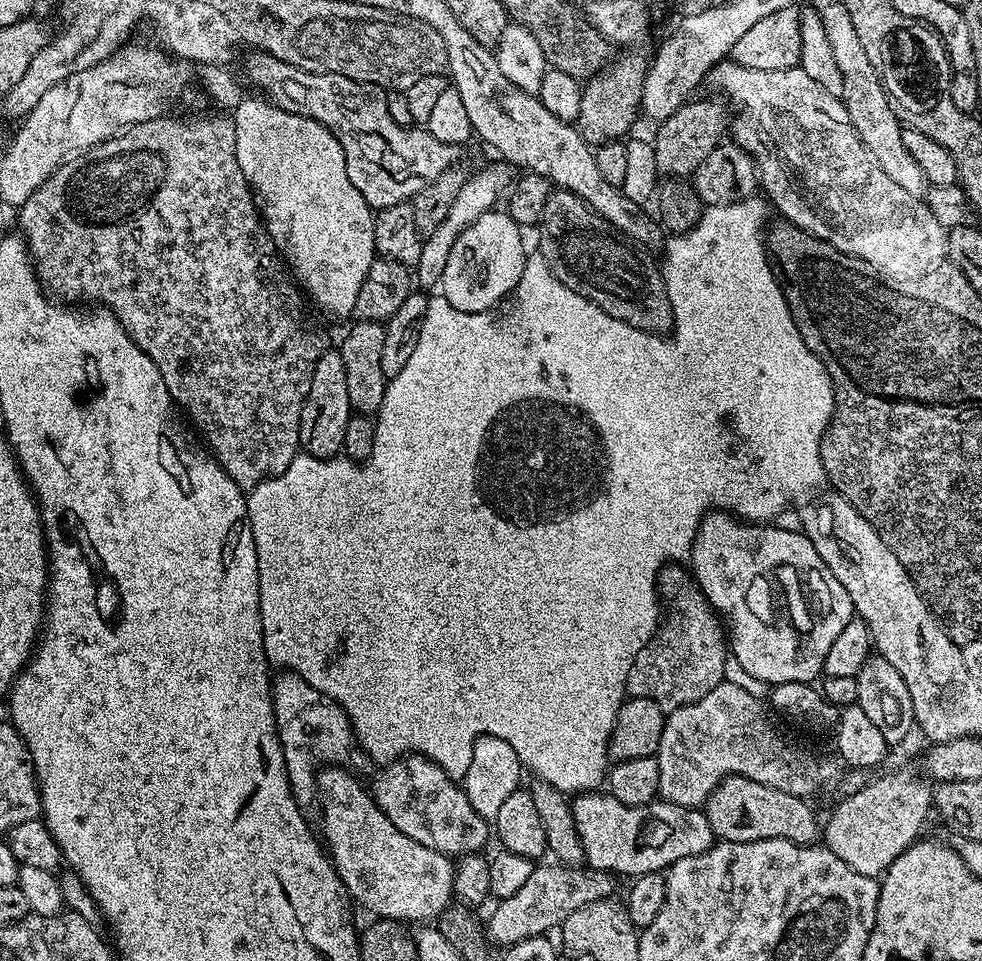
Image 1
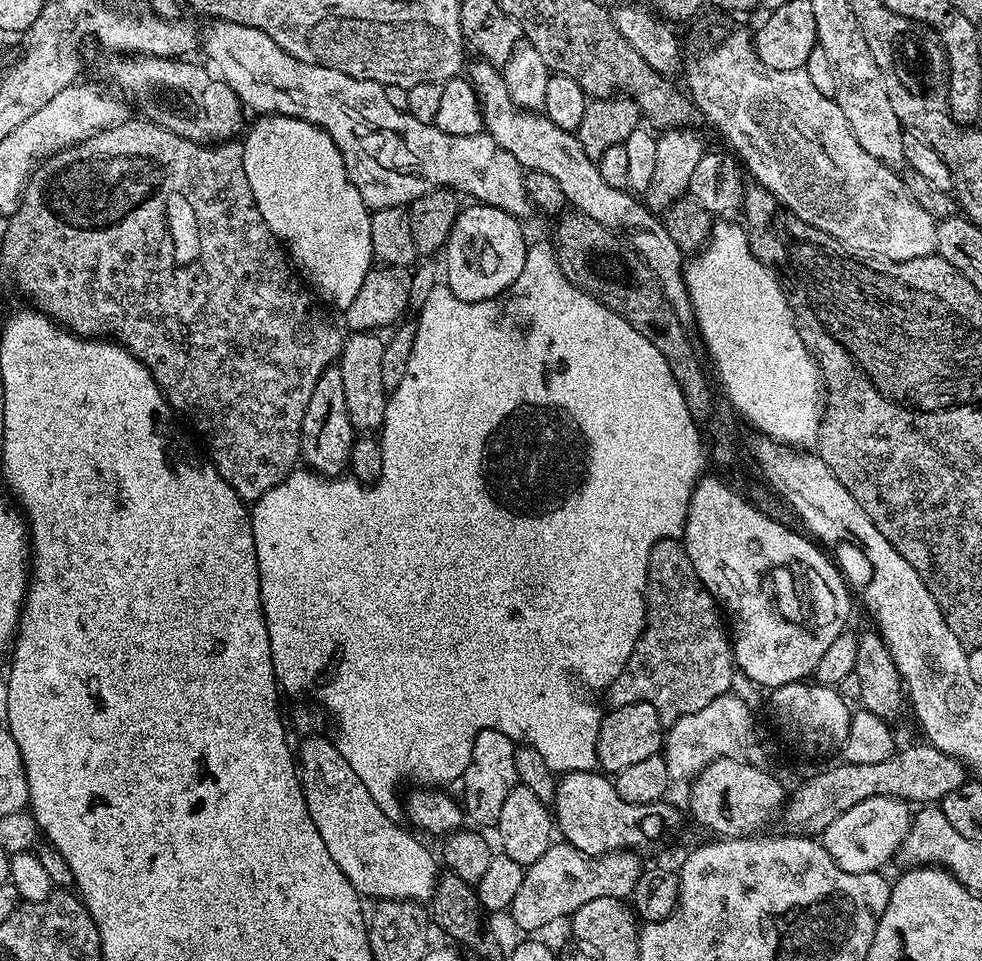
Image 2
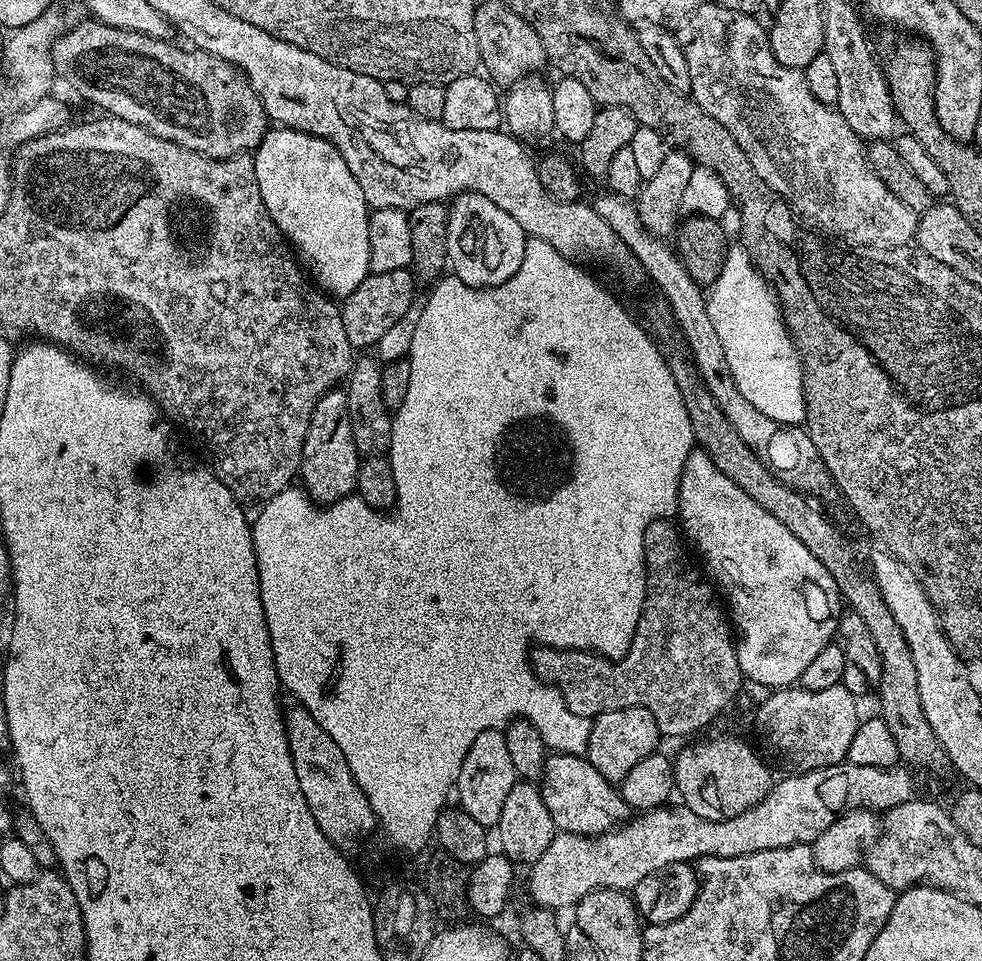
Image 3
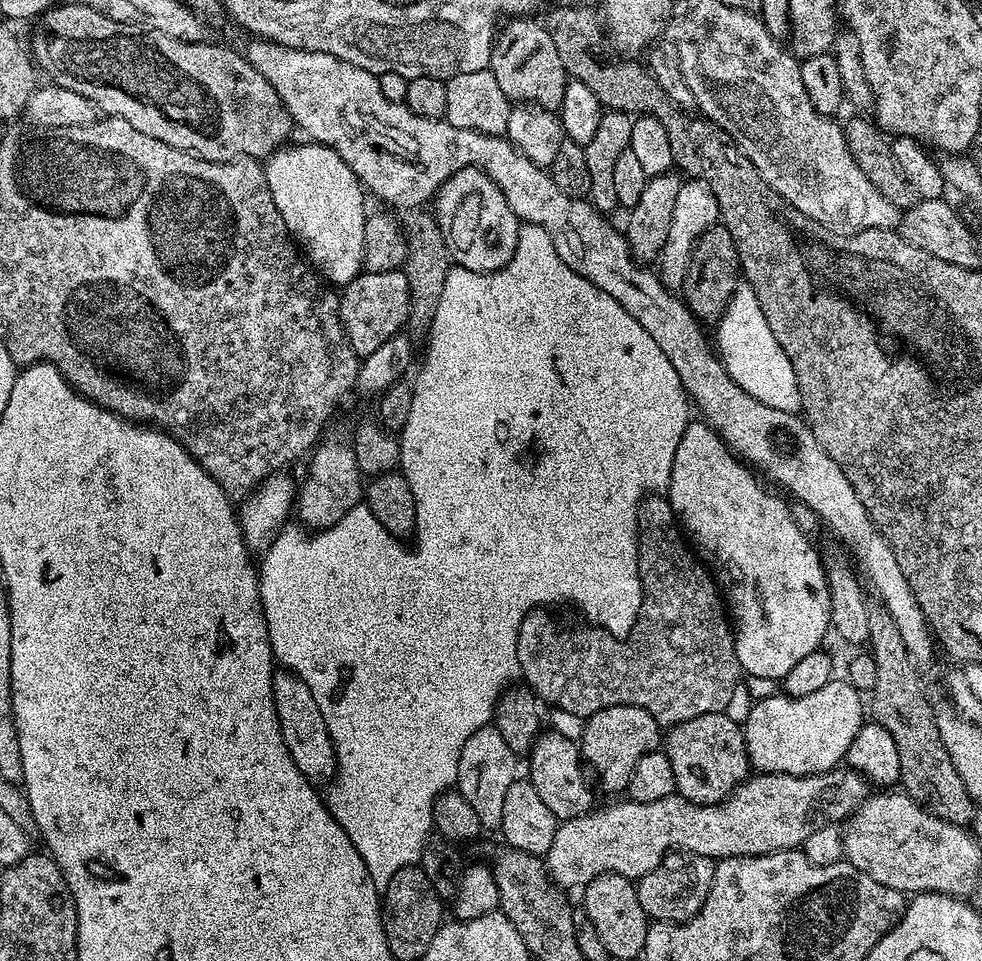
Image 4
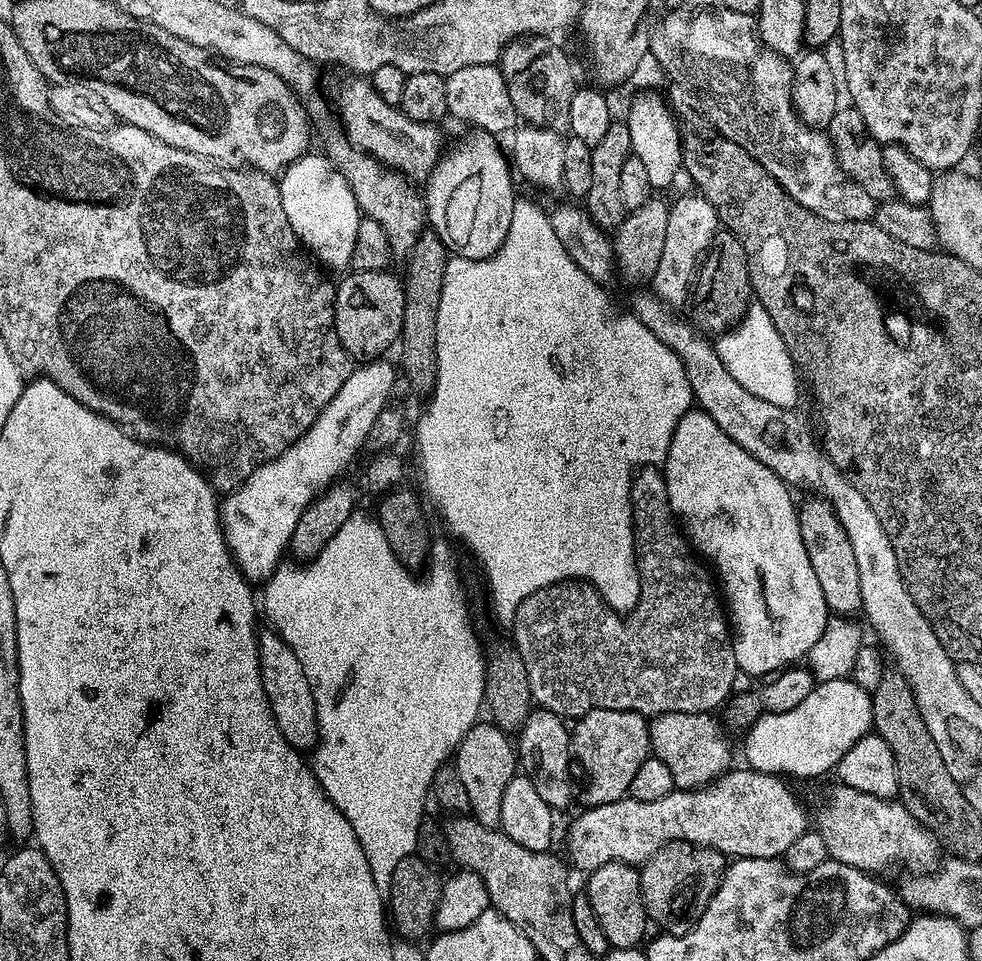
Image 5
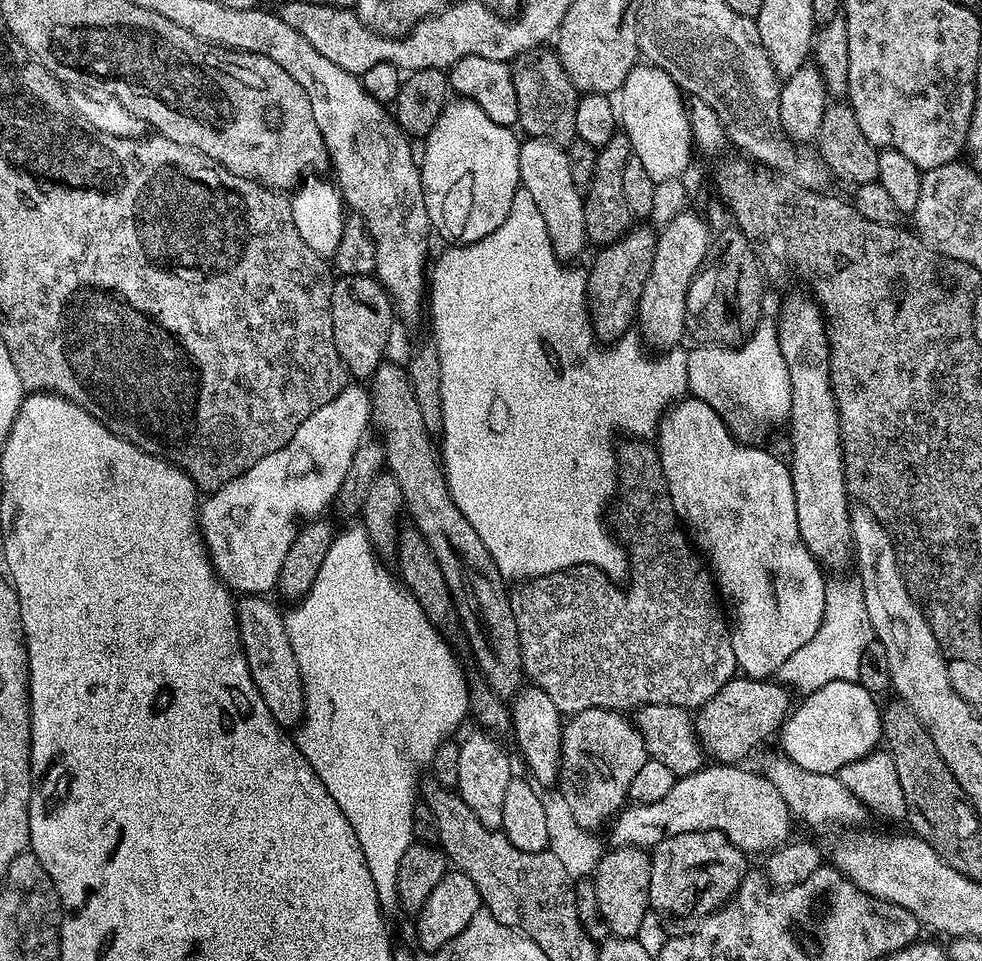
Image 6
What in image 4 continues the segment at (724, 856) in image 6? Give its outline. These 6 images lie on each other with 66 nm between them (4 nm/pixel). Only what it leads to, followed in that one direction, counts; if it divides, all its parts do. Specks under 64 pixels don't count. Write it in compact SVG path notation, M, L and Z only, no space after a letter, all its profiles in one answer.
M673 850L662 863L635 881L638 902L652 922L683 922L689 920L706 902L706 894L714 882L716 865L713 857Z

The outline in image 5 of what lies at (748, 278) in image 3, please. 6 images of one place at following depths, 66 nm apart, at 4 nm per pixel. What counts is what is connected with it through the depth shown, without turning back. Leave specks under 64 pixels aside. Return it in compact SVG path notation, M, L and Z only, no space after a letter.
M749 303L748 311L736 326L733 332L728 332L721 338L721 345L719 344L721 349L728 348L726 360L736 381L744 385L746 390L750 390L750 394L766 402L774 402L774 406L795 409L796 399L800 396L800 388L796 385L798 369L792 363L792 355L786 350L770 314L766 314L761 304Z

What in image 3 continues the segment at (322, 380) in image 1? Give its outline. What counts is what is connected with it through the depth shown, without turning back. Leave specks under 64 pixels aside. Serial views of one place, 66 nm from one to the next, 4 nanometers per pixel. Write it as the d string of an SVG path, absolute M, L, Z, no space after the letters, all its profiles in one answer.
M340 386L331 388L325 396L318 398L318 406L314 406L314 414L310 414L306 442L302 442L299 483L311 500L333 504L334 501L356 492L361 459L360 451L356 449L354 442L346 391Z

